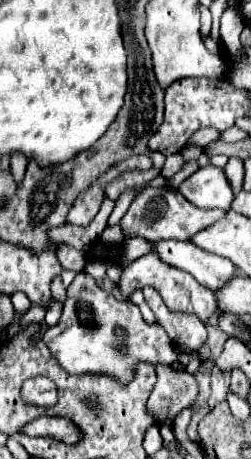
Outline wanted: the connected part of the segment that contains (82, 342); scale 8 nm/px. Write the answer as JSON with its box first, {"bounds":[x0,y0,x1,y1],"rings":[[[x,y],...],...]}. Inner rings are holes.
{"bounds":[43,272,179,384],"rings":[[[79,272],[73,288],[67,288],[67,302],[61,320],[57,326],[47,328],[43,342],[69,374],[103,374],[121,384],[133,380],[139,362],[163,366],[179,364],[175,344],[161,324],[147,324],[133,302],[115,300],[109,292],[101,290],[87,272]],[[117,328],[125,332],[123,342],[115,336]]]}

